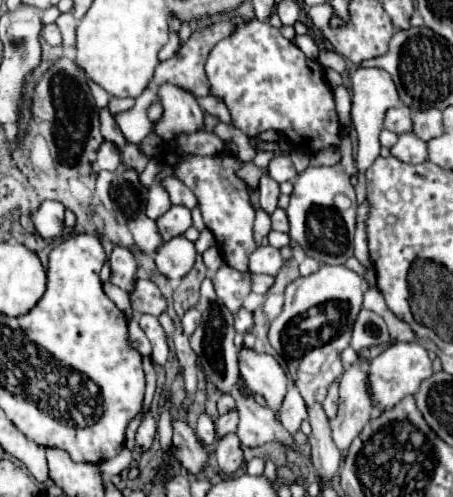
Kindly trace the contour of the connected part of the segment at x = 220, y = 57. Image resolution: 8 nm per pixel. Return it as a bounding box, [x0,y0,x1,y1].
[206,18,340,154]

